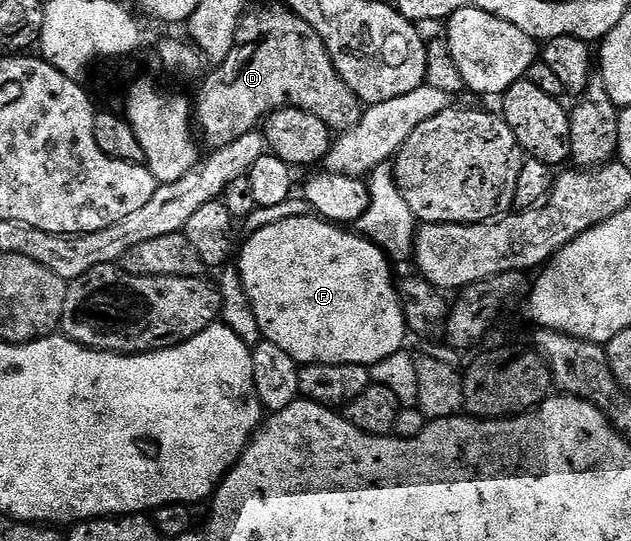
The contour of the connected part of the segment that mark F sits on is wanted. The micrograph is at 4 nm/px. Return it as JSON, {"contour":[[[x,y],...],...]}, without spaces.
{"contour":[[[317,215],[289,217],[280,223],[272,223],[260,231],[251,233],[245,239],[247,241],[243,245],[241,242],[240,252],[237,254],[237,257],[239,257],[236,272],[242,278],[242,286],[250,300],[252,311],[256,315],[259,334],[265,340],[276,343],[276,347],[281,347],[282,350],[288,351],[288,355],[292,355],[292,359],[297,361],[299,366],[332,363],[333,365],[365,365],[371,367],[404,349],[406,337],[408,338],[408,330],[404,319],[404,311],[402,310],[402,301],[398,297],[396,277],[390,274],[390,268],[392,268],[390,258],[376,243],[372,243],[357,232],[347,231],[345,228],[324,221]]]}

